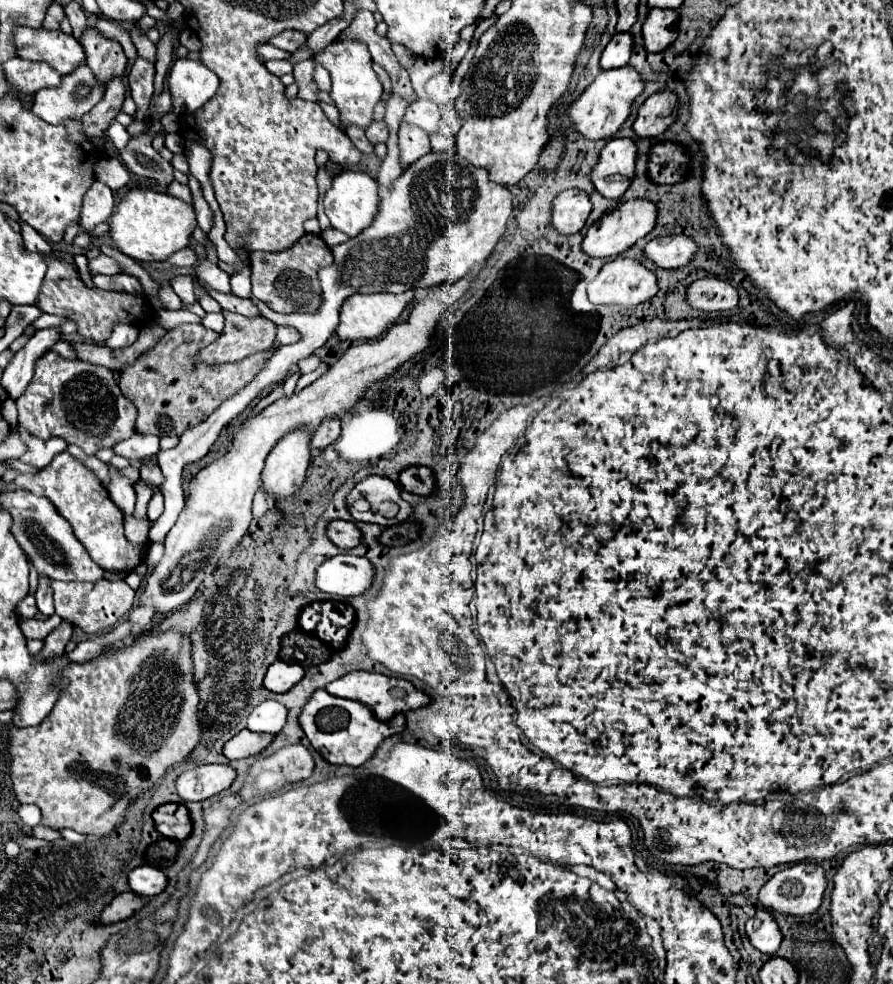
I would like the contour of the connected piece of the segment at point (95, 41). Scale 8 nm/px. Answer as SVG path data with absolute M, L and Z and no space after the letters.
M90 27L82 31L80 45L86 53L86 63L104 83L114 75L122 75L126 69L126 55L122 45L114 39L106 39L98 33L98 29Z

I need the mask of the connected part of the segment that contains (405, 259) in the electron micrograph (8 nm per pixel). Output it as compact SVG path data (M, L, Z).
M454 151L428 153L418 163L412 163L392 185L392 191L380 201L380 211L374 223L366 227L360 235L332 247L334 263L318 271L322 287L322 305L316 313L296 313L280 315L272 311L264 301L250 297L260 309L262 317L274 321L276 325L296 327L302 335L302 343L282 345L264 363L260 373L246 383L236 395L228 397L206 421L186 429L176 447L168 451L158 451L156 461L162 469L164 483L160 491L164 495L164 513L152 523L150 541L164 541L168 531L174 527L182 507L182 471L184 465L200 461L218 439L220 431L230 425L266 387L282 383L290 375L290 367L312 355L322 347L328 337L338 327L338 311L342 303L358 293L404 293L408 289L430 289L450 281L464 279L474 267L484 263L494 251L498 239L506 229L506 221L512 213L512 195L504 185L494 183L486 169L476 169L466 159L458 157Z

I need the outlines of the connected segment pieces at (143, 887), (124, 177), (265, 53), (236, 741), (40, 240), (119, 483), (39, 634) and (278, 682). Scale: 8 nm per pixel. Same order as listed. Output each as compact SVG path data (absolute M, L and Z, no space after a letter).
M150 865L136 867L128 873L128 885L136 895L152 897L152 895L158 895L164 891L166 875L160 869L150 867Z
M104 157L102 163L98 163L98 181L102 181L104 185L108 185L112 191L118 191L122 187L126 187L132 179L130 171L122 165L122 161L118 157Z
M262 43L262 47L258 45L256 51L258 51L258 55L260 55L262 59L288 59L288 57L290 57L288 51L282 51L282 49L272 47L272 45L268 45L268 43Z
M244 729L224 745L224 757L228 757L232 761L232 759L244 759L250 755L258 755L262 749L268 747L268 743L272 739L274 739L274 735L252 733L252 731Z
M20 221L20 229L22 229L20 233L24 237L24 243L30 251L42 251L42 253L48 253L48 255L52 253L48 241L38 231L34 231L34 227L30 227L26 221Z
M108 463L110 469L110 483L106 485L110 499L122 509L124 515L132 515L134 513L134 503L136 503L136 495L134 495L134 483L128 477L122 477L122 473Z
M54 614L45 620L26 619L26 621L20 623L20 629L22 629L22 633L27 639L46 639L48 633L52 629L56 629L61 622L62 618Z
M274 661L264 677L264 687L272 693L286 693L304 677L304 669L296 663Z

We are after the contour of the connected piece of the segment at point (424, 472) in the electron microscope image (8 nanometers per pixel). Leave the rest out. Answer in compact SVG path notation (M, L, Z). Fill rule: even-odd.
M408 467L400 471L398 475L398 485L404 491L410 491L414 495L430 495L434 489L434 477L428 467Z

